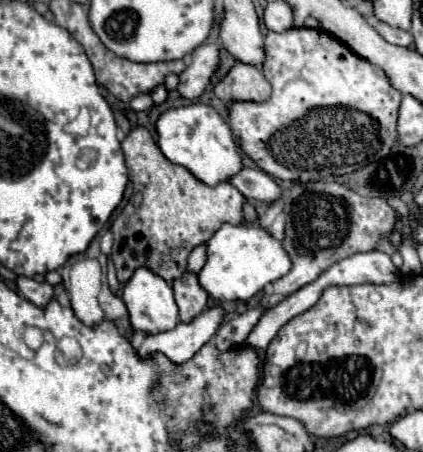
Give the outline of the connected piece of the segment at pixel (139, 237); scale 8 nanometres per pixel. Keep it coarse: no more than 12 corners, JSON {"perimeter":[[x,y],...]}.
{"perimeter":[[145,127],[121,147],[133,195],[111,225],[117,279],[171,283],[245,197],[167,161]]}

